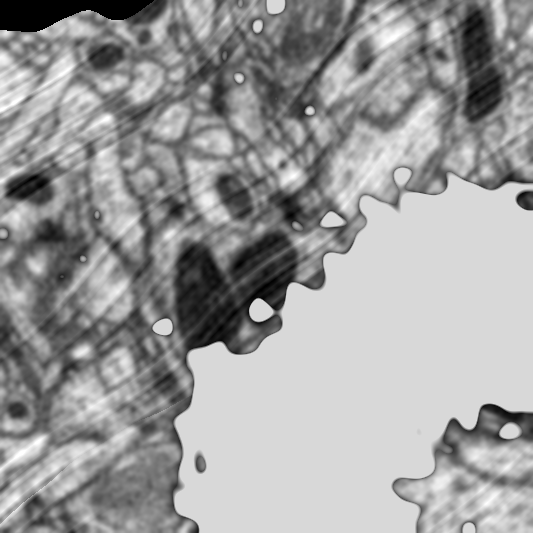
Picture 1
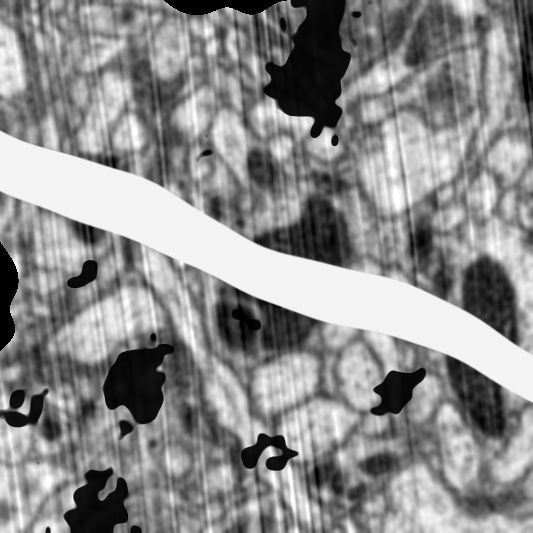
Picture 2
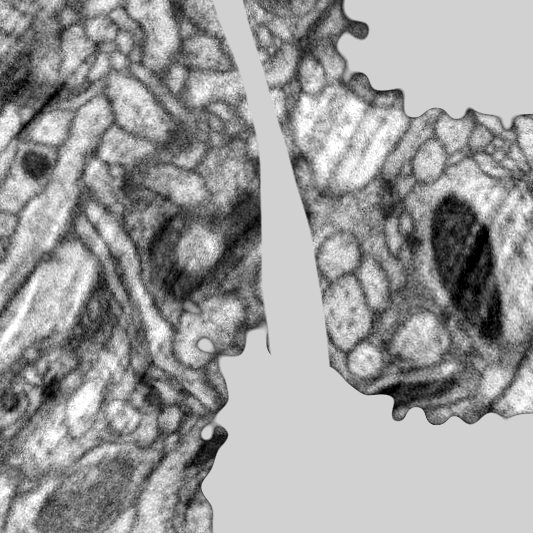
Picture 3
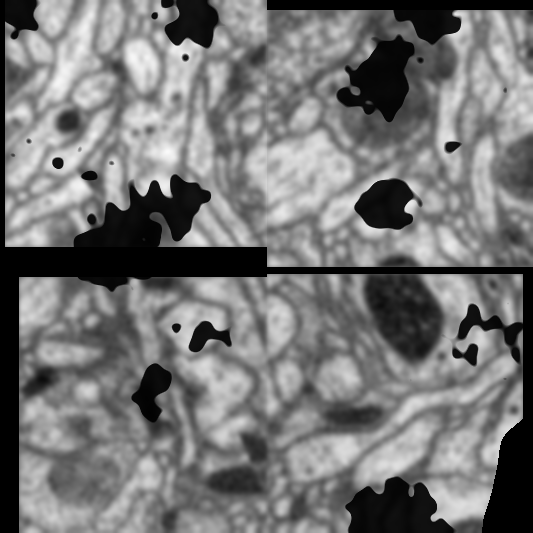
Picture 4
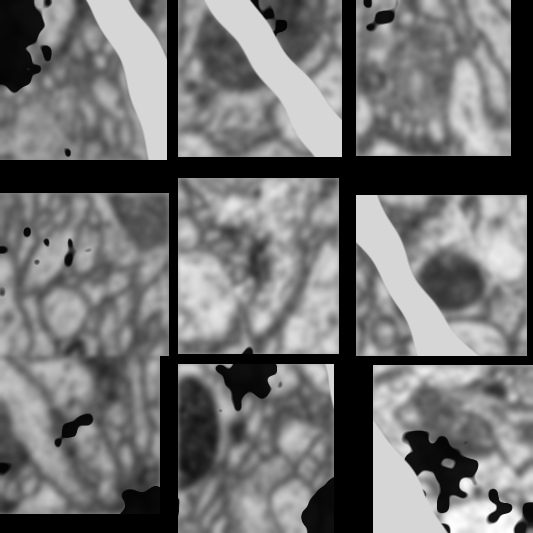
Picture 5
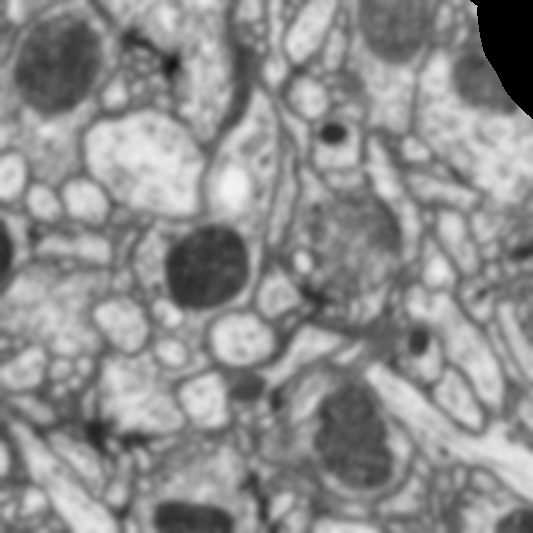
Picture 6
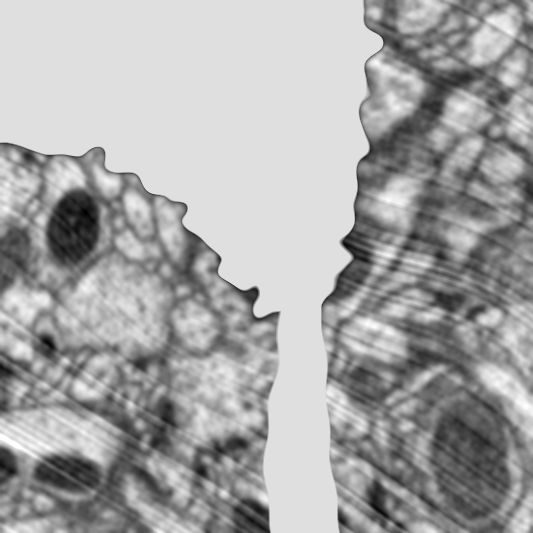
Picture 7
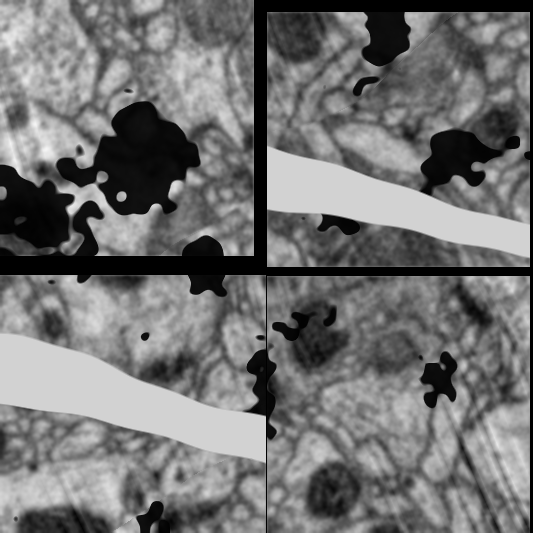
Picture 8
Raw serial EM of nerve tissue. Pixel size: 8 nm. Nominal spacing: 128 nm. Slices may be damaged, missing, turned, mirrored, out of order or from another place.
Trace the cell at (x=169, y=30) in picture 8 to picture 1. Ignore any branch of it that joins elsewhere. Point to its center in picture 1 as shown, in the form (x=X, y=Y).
(x=150, y=77)

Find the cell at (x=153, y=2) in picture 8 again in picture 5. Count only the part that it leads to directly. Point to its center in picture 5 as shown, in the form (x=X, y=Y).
(x=50, y=255)

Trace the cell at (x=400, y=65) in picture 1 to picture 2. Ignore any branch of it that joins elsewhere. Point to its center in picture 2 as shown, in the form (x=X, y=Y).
(x=445, y=90)

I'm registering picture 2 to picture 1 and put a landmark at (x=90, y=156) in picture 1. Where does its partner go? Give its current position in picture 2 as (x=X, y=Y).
(x=138, y=133)

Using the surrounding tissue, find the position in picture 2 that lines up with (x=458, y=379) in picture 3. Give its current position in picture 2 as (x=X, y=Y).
(x=449, y=445)

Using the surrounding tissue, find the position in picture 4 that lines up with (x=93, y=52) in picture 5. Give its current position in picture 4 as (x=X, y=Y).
(x=166, y=450)

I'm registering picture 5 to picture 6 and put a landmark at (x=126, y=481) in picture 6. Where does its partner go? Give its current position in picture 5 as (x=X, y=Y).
(x=146, y=477)

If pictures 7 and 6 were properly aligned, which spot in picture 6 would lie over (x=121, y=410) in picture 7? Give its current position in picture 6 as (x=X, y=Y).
(x=42, y=406)

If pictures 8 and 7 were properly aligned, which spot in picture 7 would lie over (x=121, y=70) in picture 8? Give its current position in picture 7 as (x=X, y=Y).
(x=465, y=105)

